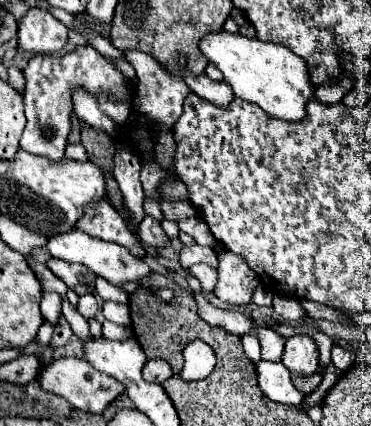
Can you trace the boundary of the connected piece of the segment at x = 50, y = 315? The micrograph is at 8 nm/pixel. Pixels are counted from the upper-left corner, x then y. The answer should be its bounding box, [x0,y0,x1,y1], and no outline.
[40,293,62,327]

